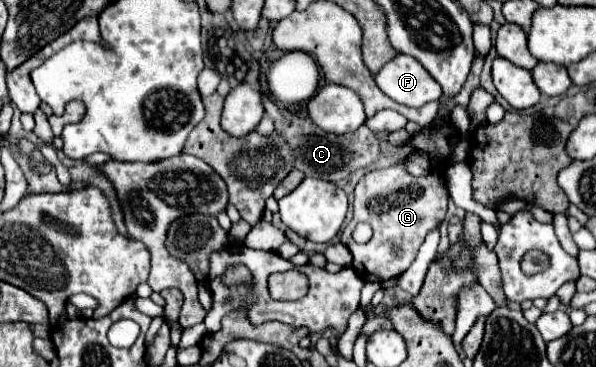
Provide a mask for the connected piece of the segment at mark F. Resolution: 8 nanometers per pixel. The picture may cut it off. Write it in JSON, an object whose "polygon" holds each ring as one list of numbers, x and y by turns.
{"polygon":[[405,54,387,62,375,76,375,82,383,94,411,108,421,108,441,98,441,86,435,78,415,58]]}

